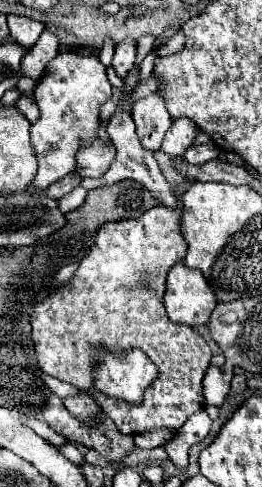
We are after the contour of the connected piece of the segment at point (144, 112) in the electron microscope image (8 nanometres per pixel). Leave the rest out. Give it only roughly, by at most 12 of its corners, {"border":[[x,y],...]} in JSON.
{"border":[[155,91],[133,105],[143,149],[159,151],[171,115]]}

